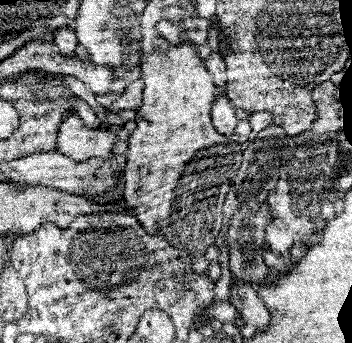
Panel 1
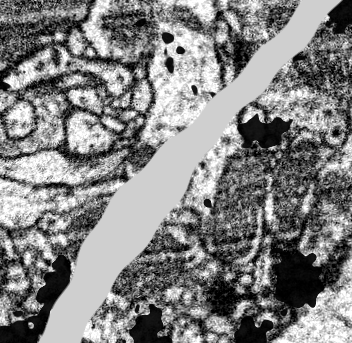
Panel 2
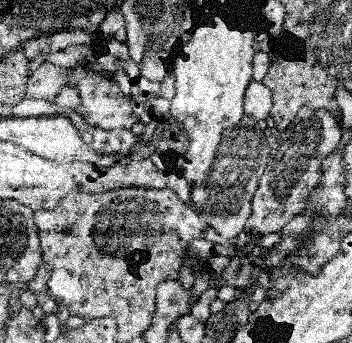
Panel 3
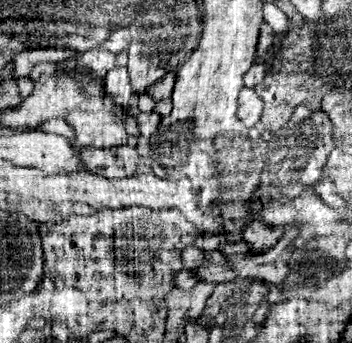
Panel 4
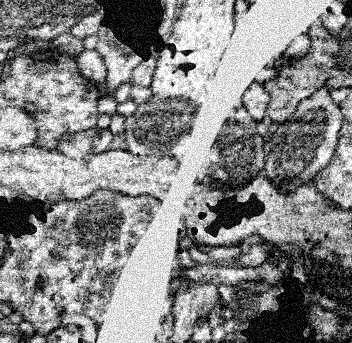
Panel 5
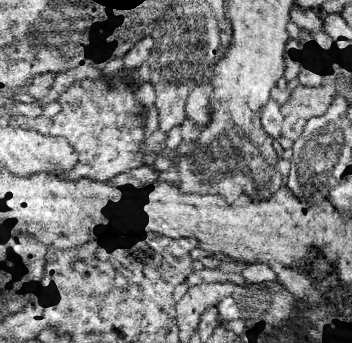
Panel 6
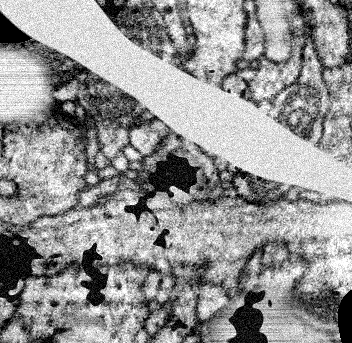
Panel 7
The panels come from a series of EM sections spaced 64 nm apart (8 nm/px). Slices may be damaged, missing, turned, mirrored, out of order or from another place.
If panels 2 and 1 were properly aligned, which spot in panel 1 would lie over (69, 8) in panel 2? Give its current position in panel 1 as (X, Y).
(60, 10)

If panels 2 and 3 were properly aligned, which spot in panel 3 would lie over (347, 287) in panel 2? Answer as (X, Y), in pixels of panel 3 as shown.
(329, 273)

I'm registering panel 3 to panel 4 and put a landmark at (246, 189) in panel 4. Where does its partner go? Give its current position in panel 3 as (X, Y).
(247, 180)

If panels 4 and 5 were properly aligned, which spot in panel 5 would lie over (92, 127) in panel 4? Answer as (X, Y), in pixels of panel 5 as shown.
(65, 107)

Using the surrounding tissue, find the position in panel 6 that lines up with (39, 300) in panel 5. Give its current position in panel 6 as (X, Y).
(86, 329)

